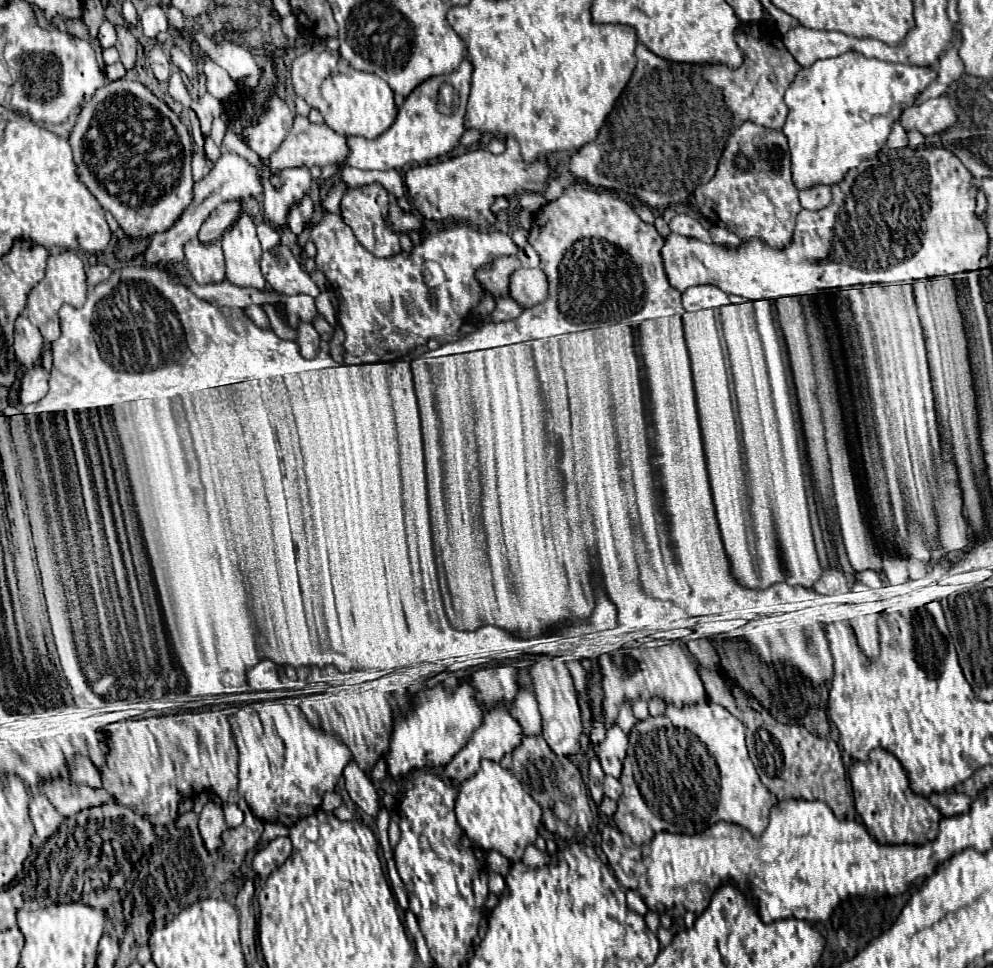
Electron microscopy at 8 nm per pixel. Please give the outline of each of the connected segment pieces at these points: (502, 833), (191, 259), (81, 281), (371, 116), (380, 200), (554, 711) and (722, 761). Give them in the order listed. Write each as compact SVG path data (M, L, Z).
M484 759L480 771L460 785L456 799L456 817L458 825L480 849L494 849L502 853L510 863L518 863L524 855L524 849L538 837L542 809L522 789L522 783L514 777L512 771L500 767L500 763Z
M198 239L184 245L186 265L192 277L200 283L218 283L224 279L224 257L218 243L202 243Z
M62 251L56 255L48 257L48 267L44 279L30 291L28 295L28 305L26 305L26 317L40 329L42 337L52 343L56 341L62 331L60 331L60 319L58 319L58 309L68 303L68 305L84 305L86 301L86 273L80 257L76 257L72 251Z
M306 51L298 55L290 67L290 81L294 93L310 107L316 107L324 115L326 125L338 135L376 139L394 123L398 113L390 85L374 73L354 69L350 63L342 61L338 53Z
M372 183L372 185L364 185L364 187L354 187L348 189L342 197L342 219L346 221L346 225L350 225L354 229L354 235L358 237L358 241L376 257L392 257L396 253L400 253L400 243L398 243L398 233L394 233L390 229L388 223L388 191L380 185L380 183Z
M546 657L530 667L530 675L542 715L542 737L546 737L546 743L558 757L576 755L580 751L582 719L580 719L578 695L574 691L568 667L558 657Z
M698 703L686 709L684 727L692 731L708 747L710 755L714 755L718 763L718 769L720 769L720 799L718 799L718 809L716 809L718 817L722 821L736 823L748 829L754 837L758 837L768 825L768 815L776 799L762 785L756 773L756 767L748 757L746 741L744 741L744 725L732 713L728 713L722 705Z

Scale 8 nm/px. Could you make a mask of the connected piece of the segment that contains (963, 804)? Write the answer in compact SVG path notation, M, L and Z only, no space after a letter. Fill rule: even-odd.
M936 793L930 797L930 801L944 817L964 815L970 811L972 805L972 797L968 797L966 793Z

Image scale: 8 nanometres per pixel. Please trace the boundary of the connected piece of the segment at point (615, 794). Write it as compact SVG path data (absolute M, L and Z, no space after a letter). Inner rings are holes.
M606 777L606 781L604 781L604 795L616 801L616 799L622 795L622 785L620 785L620 781L614 779L614 777Z

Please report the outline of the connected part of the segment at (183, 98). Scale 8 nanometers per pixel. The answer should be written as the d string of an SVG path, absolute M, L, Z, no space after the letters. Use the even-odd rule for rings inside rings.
M170 75L170 95L174 101L190 105L190 97L188 97L188 91L186 91L180 75Z

